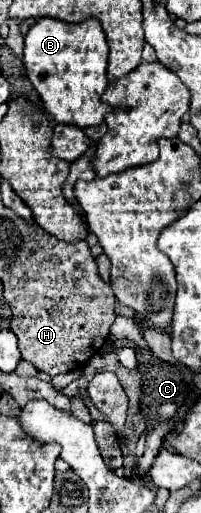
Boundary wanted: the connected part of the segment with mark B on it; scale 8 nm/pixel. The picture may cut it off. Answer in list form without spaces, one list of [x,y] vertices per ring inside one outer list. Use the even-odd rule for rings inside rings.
[[[40,18],[26,34],[24,40],[24,66],[26,74],[40,94],[46,112],[58,124],[76,124],[78,128],[100,126],[110,110],[110,104],[102,102],[102,94],[108,86],[108,40],[102,24],[88,18],[78,24],[68,24],[56,18]]]

